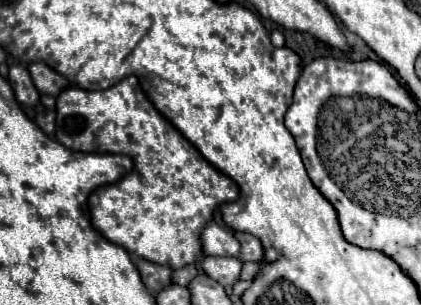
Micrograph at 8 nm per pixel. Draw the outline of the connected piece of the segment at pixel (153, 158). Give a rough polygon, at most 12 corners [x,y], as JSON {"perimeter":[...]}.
{"perimeter":[[133,75],[57,97],[71,151],[123,153],[93,227],[151,263],[203,255],[239,185],[145,99]]}

